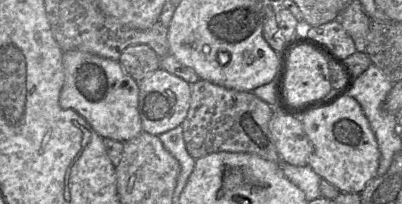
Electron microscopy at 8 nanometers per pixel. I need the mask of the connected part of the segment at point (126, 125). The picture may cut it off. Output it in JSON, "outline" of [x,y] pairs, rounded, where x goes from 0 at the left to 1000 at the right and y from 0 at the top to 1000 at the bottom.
{"outline":[[[177,245],[157,260],[159,412],[149,456],[149,520],[199,559],[256,681],[313,696],[353,647],[346,559],[346,412],[321,373],[294,294]]]}

